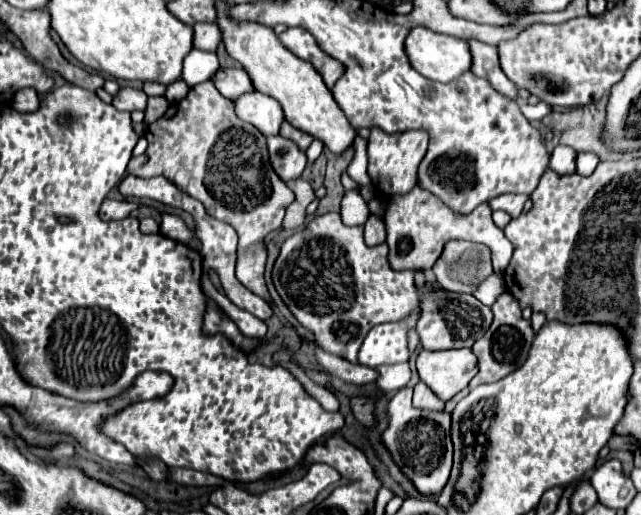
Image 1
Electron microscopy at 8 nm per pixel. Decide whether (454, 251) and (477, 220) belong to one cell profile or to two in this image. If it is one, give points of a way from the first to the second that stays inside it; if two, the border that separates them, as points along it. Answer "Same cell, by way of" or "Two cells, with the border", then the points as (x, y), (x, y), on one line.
Two cells, with the border (432, 269), (439, 256), (443, 253), (445, 244), (451, 240), (459, 239), (489, 247), (492, 252), (494, 273)

